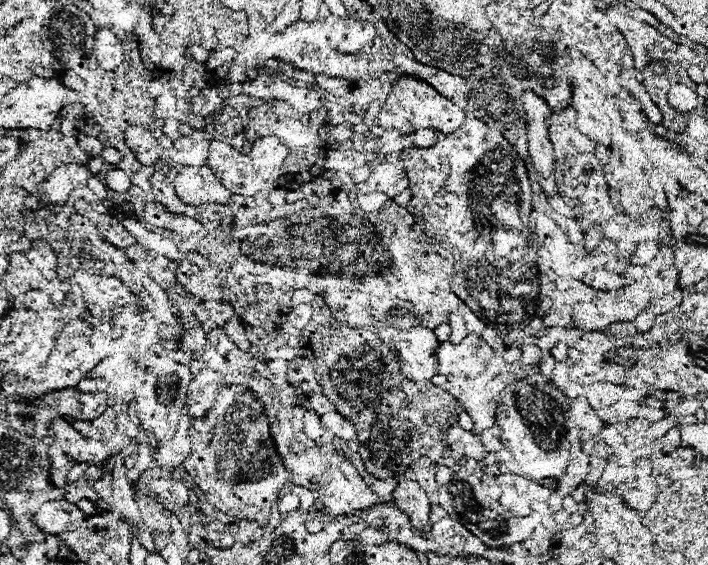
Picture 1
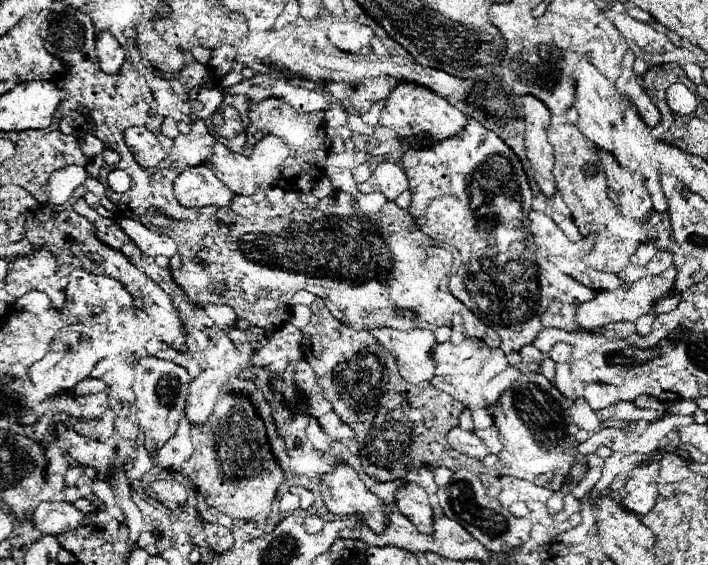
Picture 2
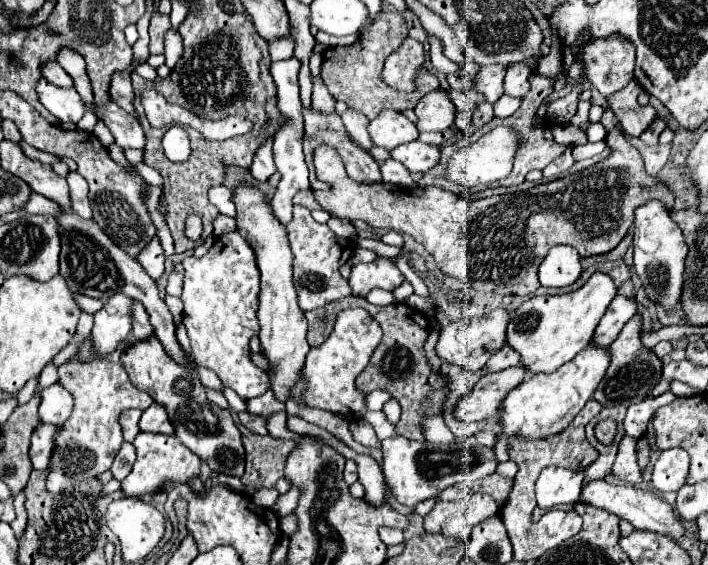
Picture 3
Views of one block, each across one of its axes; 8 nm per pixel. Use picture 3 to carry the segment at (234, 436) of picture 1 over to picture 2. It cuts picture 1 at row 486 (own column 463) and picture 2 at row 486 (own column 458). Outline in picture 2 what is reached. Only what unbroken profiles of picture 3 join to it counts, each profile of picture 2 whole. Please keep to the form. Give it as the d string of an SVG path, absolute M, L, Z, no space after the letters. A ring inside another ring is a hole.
M222 392L208 422L192 426L190 434L194 454L182 466L182 474L202 492L206 504L236 520L264 522L272 512L276 492L284 482L286 472L270 450L266 426L250 398L240 392Z

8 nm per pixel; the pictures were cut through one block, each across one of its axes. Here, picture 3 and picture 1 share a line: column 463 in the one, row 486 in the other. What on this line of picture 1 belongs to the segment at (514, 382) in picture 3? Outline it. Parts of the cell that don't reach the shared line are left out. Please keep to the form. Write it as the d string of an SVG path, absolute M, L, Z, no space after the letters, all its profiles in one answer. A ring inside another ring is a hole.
M406 478L400 480L392 494L392 502L418 530L430 530L430 500L418 482Z

